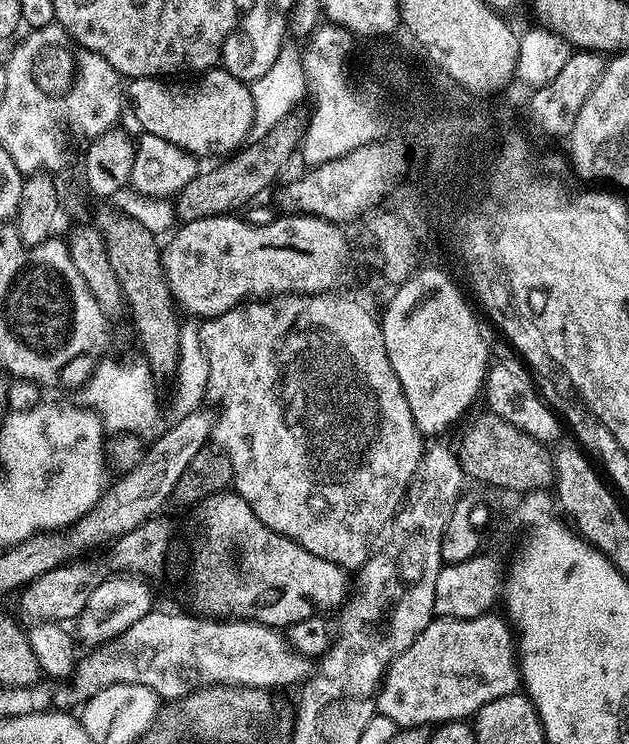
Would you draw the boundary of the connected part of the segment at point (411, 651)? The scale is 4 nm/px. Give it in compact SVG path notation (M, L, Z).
M489 614L487 616L475 616L469 620L449 620L447 618L433 619L429 626L422 630L415 642L398 657L388 668L387 676L384 677L382 687L374 700L375 711L381 716L390 718L400 728L422 728L425 726L439 726L447 724L449 720L464 720L475 717L486 702L494 702L503 696L511 696L521 687L522 677L520 675L520 665L518 663L518 644L514 639L514 628L503 615Z

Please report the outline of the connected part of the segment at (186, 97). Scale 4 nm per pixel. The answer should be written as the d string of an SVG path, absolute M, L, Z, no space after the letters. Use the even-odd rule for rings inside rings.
M223 66L189 80L192 80L189 84L168 84L172 82L164 78L137 76L129 83L132 85L127 85L126 92L129 97L132 95L132 108L141 129L174 142L197 158L224 158L235 153L253 135L253 89L245 81L234 78Z

